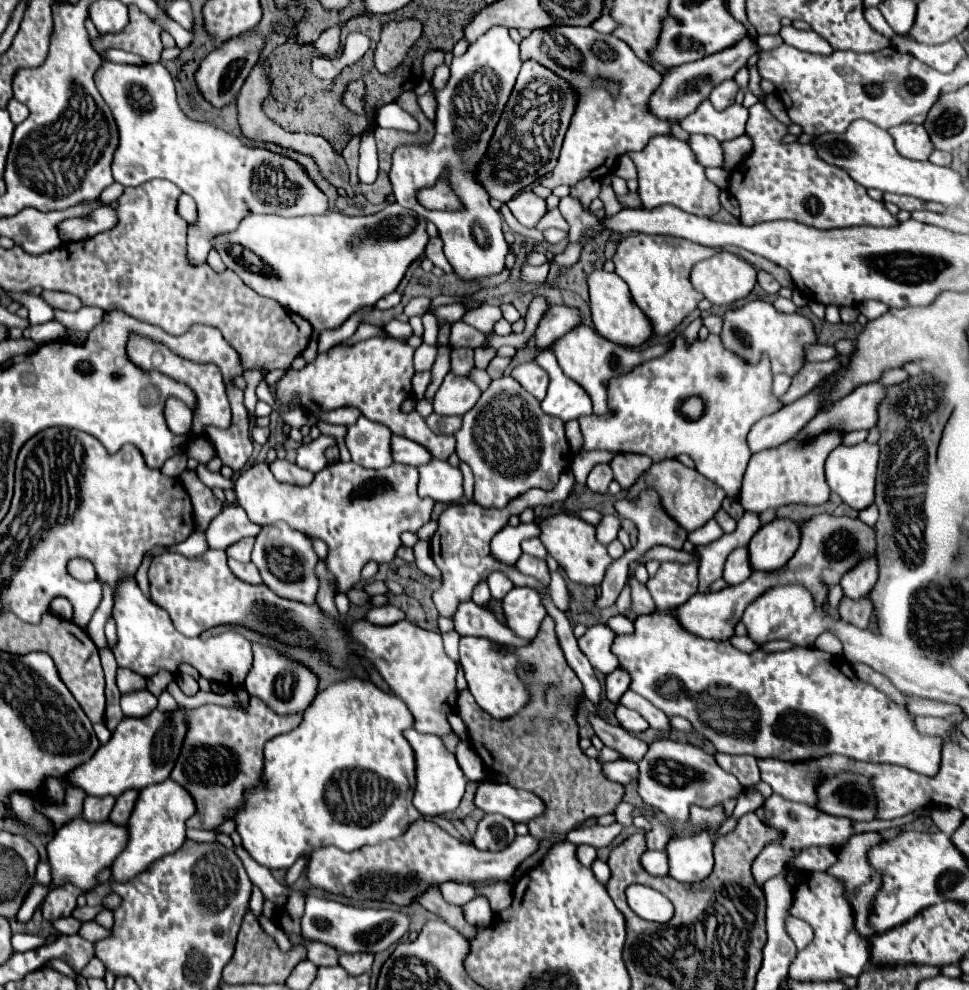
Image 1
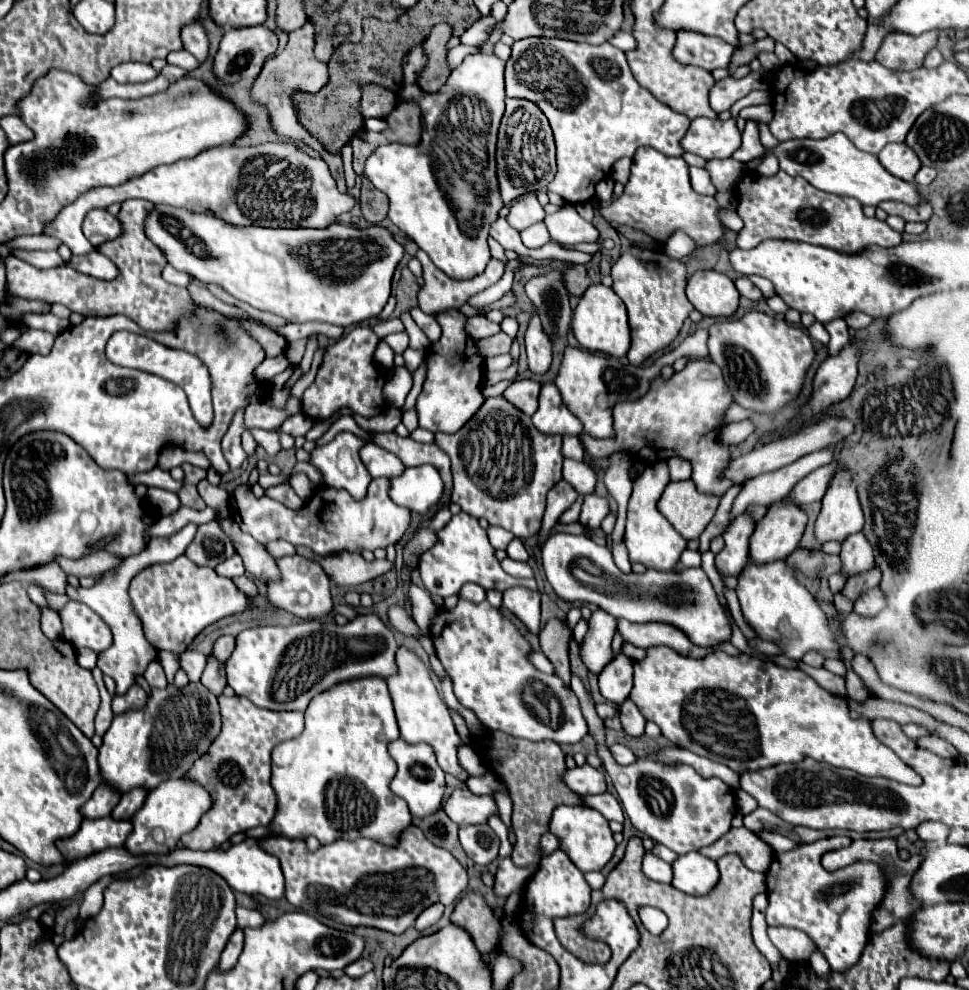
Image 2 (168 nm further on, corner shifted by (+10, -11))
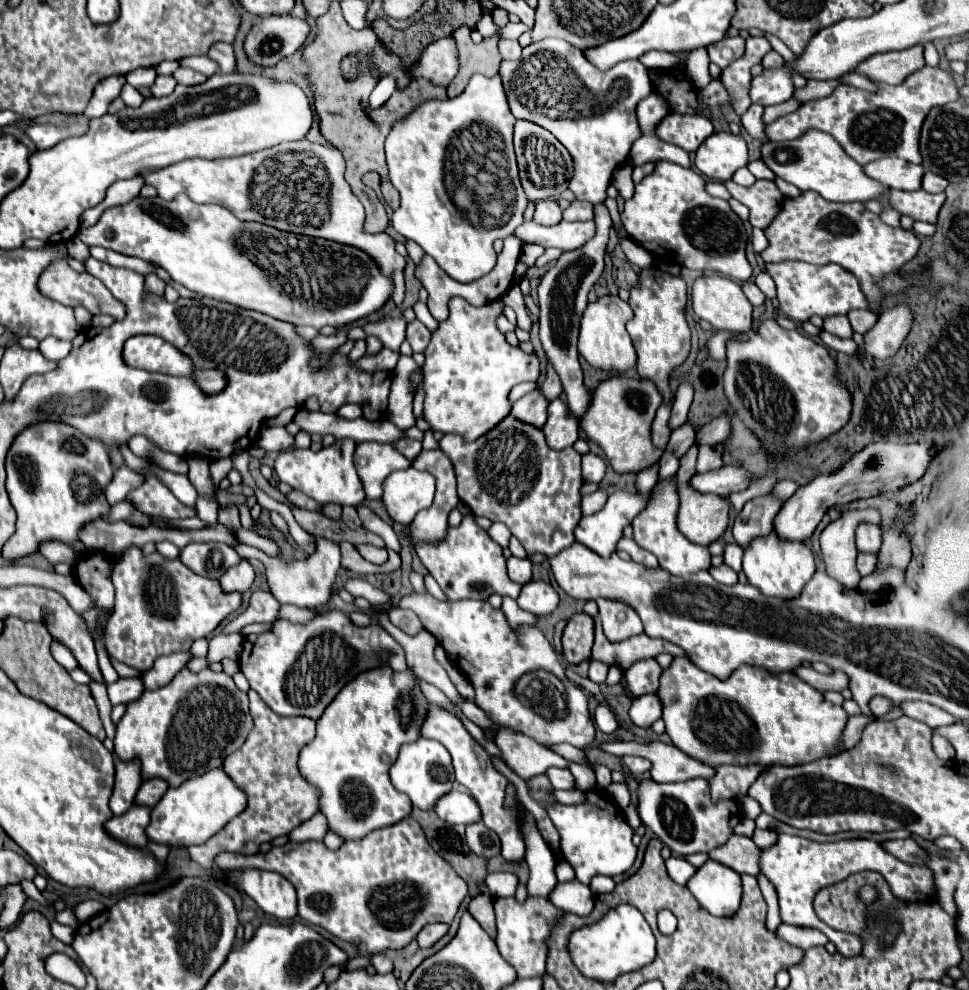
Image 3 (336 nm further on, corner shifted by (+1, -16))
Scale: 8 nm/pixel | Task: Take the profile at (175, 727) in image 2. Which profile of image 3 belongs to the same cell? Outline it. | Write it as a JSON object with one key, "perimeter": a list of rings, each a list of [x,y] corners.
{"perimeter":[[[204,668],[200,672],[182,670],[168,686],[158,690],[144,690],[140,700],[126,704],[126,712],[116,726],[114,754],[120,760],[140,758],[144,780],[164,778],[170,786],[180,786],[192,776],[200,776],[208,770],[220,768],[224,758],[244,744],[248,732],[252,730],[252,716],[248,704],[248,694],[238,690],[232,676],[224,672],[214,672],[210,668]]]}

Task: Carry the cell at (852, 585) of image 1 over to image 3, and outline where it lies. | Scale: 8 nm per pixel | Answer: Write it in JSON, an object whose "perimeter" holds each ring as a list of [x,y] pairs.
{"perimeter":[[[862,522],[856,528],[856,546],[858,552],[878,552],[882,544],[882,532],[878,524]]]}

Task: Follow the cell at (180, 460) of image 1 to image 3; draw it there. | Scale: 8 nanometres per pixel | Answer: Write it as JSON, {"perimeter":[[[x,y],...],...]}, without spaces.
{"perimeter":[[[124,500],[115,504],[108,515],[103,518],[92,520],[88,524],[84,524],[84,528],[80,530],[80,542],[84,544],[86,550],[98,550],[98,552],[110,552],[110,554],[118,554],[128,546],[144,546],[146,542],[162,542],[162,540],[172,540],[178,548],[184,548],[184,544],[188,542],[224,542],[224,544],[238,544],[238,540],[234,538],[234,534],[226,528],[226,526],[212,526],[212,528],[204,528],[204,530],[160,530],[160,528],[134,528],[128,524],[128,518],[136,511],[132,503]]]}

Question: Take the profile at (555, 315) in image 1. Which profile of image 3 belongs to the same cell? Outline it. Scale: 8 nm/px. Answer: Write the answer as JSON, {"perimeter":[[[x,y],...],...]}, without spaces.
{"perimeter":[[[548,364],[548,374],[546,374],[546,380],[544,380],[542,386],[540,386],[540,392],[544,394],[544,398],[546,398],[548,402],[560,398],[560,394],[562,394],[562,384],[560,384],[558,374],[554,372],[552,364]]]}

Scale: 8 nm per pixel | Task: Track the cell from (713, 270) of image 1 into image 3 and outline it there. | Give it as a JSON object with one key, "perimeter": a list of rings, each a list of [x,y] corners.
{"perimeter":[[[700,276],[692,286],[692,310],[698,318],[712,324],[716,330],[748,332],[752,328],[752,304],[744,296],[740,284],[724,276]]]}

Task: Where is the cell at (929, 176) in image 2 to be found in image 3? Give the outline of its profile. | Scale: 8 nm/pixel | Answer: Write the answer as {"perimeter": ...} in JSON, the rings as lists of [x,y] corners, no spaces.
{"perimeter":[[[924,172],[924,178],[922,178],[922,188],[926,192],[944,192],[948,186],[948,180],[944,180],[942,176],[936,176],[934,172]]]}

